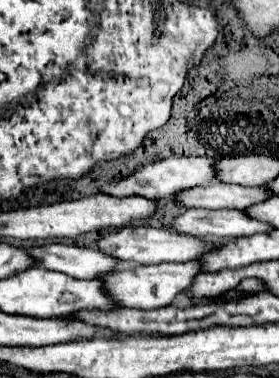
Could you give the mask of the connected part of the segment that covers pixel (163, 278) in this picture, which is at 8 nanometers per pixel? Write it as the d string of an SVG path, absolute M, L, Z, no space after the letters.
M188 260L182 264L154 264L154 266L140 266L134 270L118 270L106 278L106 294L114 298L120 306L126 308L138 308L138 310L154 310L172 304L172 300L190 286L190 282L202 272L202 262Z

